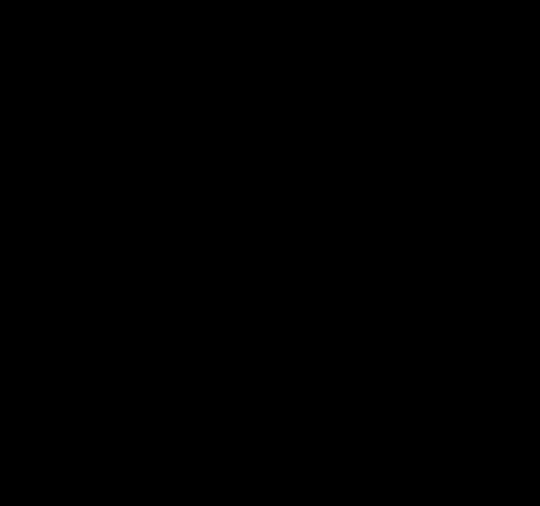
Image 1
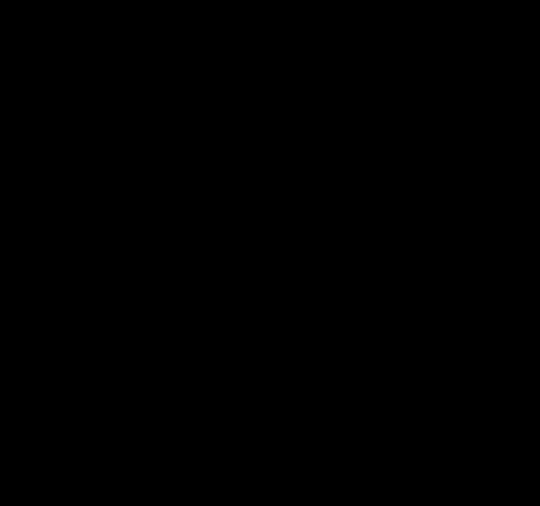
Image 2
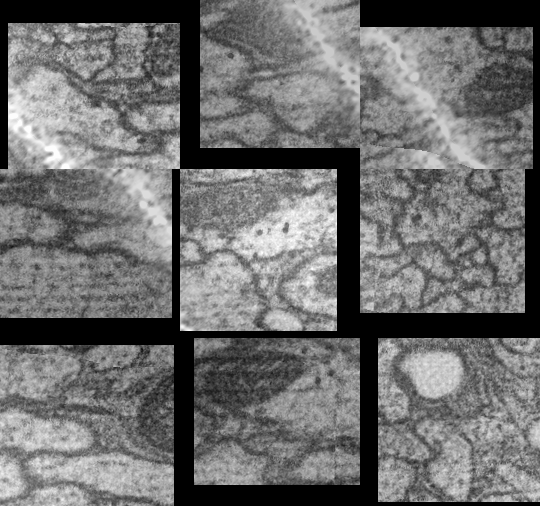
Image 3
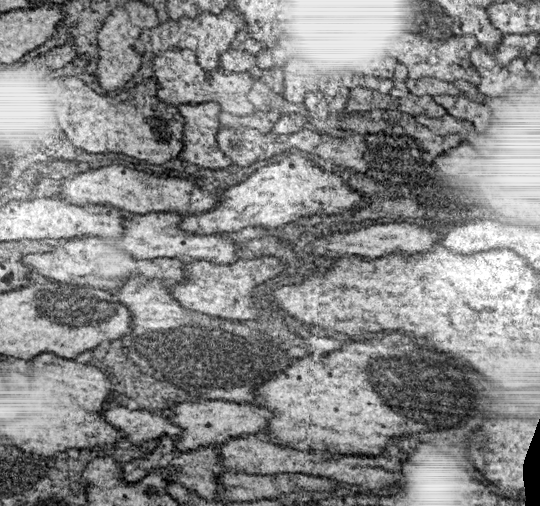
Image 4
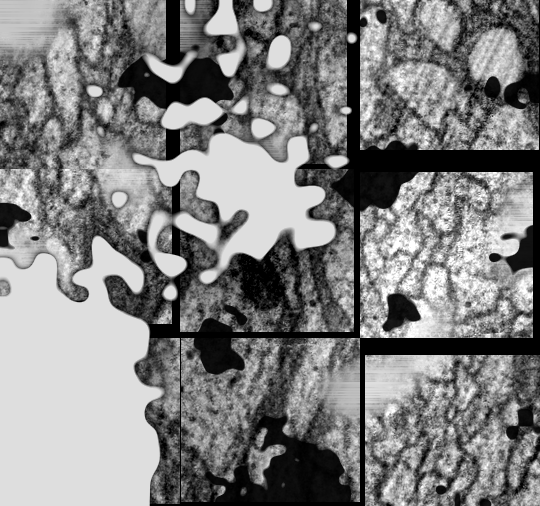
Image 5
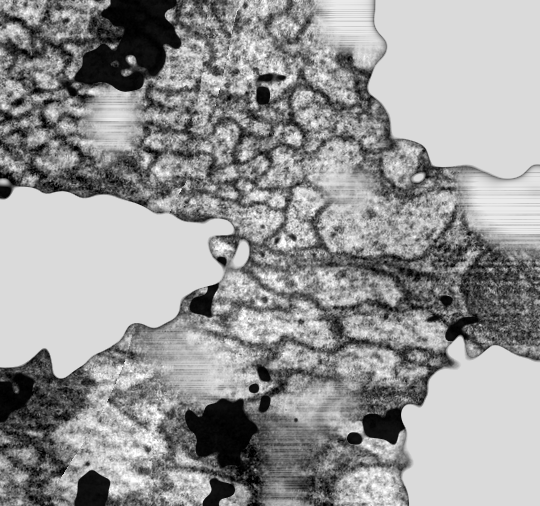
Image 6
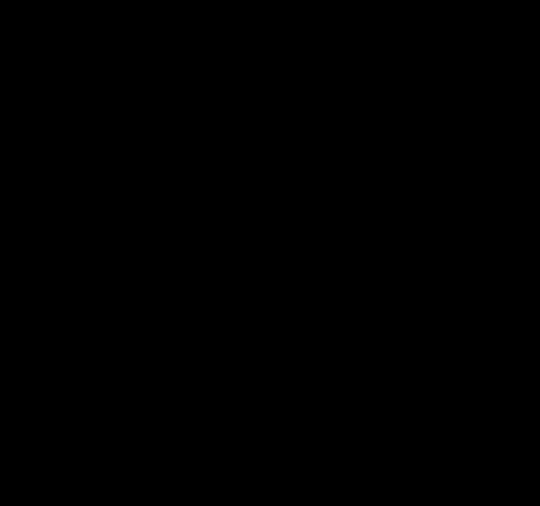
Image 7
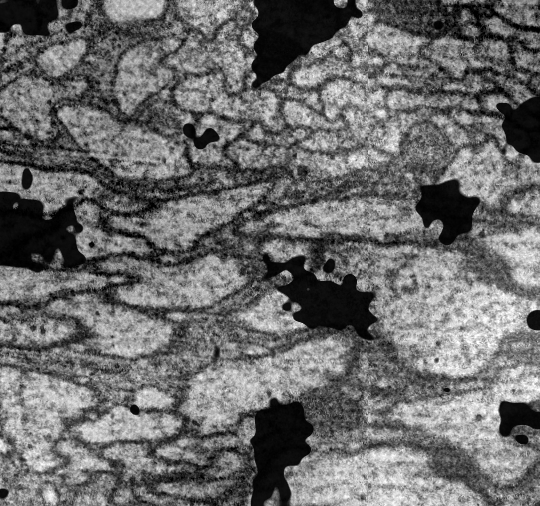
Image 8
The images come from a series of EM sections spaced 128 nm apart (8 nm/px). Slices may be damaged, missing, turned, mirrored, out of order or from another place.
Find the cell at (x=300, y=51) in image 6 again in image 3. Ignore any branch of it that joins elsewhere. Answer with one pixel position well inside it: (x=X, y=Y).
(x=520, y=188)

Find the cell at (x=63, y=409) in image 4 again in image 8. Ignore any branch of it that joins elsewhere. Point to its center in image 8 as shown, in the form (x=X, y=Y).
(x=36, y=406)

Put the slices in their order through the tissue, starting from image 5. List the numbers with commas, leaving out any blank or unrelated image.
5, 8, 3, 4, 6

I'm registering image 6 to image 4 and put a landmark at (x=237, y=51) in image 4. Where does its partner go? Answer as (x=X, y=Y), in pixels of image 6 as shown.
(x=286, y=131)

